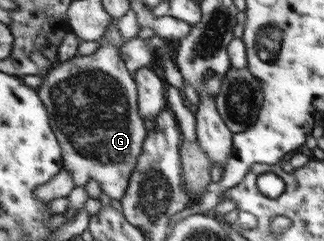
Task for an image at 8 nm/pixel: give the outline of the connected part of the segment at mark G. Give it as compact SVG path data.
M109 17L99 40L103 42L95 52L56 63L34 91L49 113L51 131L61 145L62 168L71 176L73 185L79 187L88 179L95 179L103 194L119 201L136 169L146 137L135 105L136 83L121 63L119 47L104 39L112 23L113 18Z

